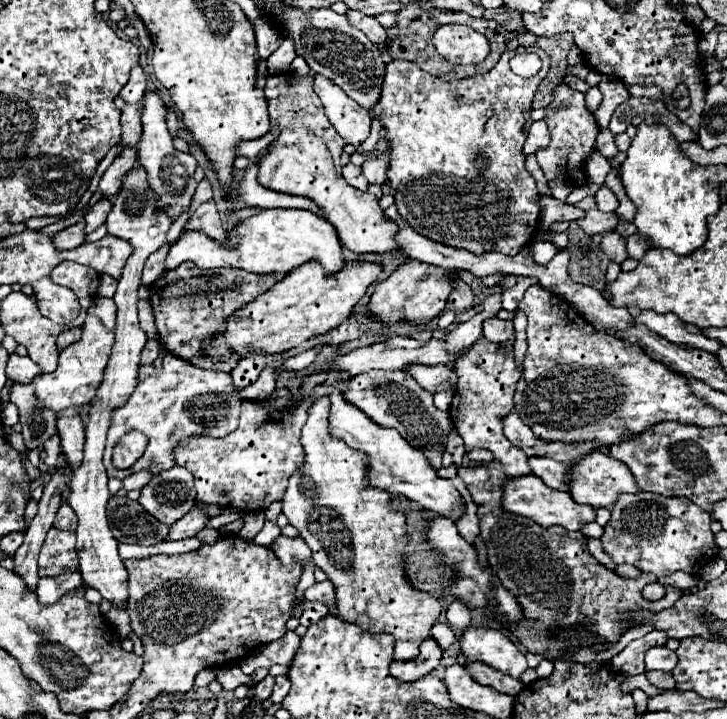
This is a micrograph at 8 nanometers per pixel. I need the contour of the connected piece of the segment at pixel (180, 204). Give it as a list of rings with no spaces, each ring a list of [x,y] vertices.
[[[147,92],[143,98],[143,136],[139,142],[139,166],[147,172],[147,184],[157,194],[157,208],[165,210],[171,220],[177,220],[183,212],[189,212],[189,204],[193,200],[197,182],[193,178],[197,160],[191,154],[177,152],[171,142],[171,134],[165,122],[165,104],[155,92]]]

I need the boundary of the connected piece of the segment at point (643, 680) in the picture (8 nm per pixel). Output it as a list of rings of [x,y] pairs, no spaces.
[[[645,674],[629,676],[629,678],[625,680],[625,690],[631,690],[631,692],[633,692],[635,688],[641,688],[649,698],[651,698],[651,696],[657,696],[657,694],[661,694],[661,692],[663,692],[661,688],[653,686],[653,684],[647,680],[647,676],[645,676]]]

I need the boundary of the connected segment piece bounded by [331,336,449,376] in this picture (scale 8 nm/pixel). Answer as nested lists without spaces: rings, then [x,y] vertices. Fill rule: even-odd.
[[[395,336],[387,342],[379,342],[379,344],[373,344],[373,346],[367,346],[367,348],[357,348],[345,356],[337,356],[333,362],[331,362],[331,368],[339,368],[343,372],[347,372],[349,376],[359,376],[359,374],[365,374],[369,370],[375,370],[375,368],[381,368],[381,370],[401,370],[405,368],[407,364],[445,364],[449,360],[449,354],[445,354],[443,350],[443,340],[435,340],[431,338],[429,342],[419,342],[419,340],[413,340],[413,338],[401,338],[401,336]]]

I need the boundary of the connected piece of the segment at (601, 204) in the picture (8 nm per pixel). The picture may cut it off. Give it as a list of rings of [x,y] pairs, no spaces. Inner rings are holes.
[[[603,184],[601,190],[595,194],[595,202],[597,202],[597,208],[599,208],[601,212],[615,212],[615,210],[617,210],[617,198],[613,196],[613,192],[611,192],[605,184]]]

